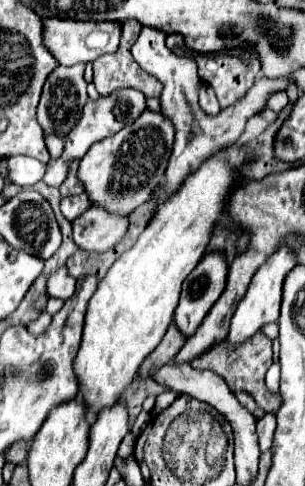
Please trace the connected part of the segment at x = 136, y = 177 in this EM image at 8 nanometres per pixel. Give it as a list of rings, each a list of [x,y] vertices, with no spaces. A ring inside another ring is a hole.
[[[145,110],[131,126],[125,126],[107,140],[93,144],[79,162],[77,170],[77,178],[85,186],[89,200],[95,206],[119,216],[127,216],[137,206],[145,204],[167,170],[173,134],[175,128],[167,118],[163,118],[159,112]]]

